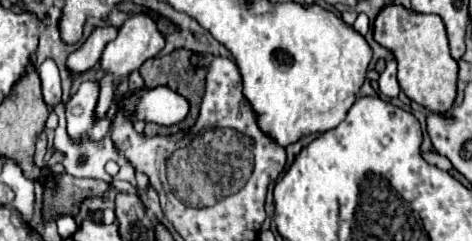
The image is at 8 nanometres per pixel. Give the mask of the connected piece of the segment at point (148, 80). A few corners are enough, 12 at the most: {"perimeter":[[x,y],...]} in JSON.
{"perimeter":[[190,49],[144,61],[148,87],[168,85],[190,103],[180,129],[200,113],[206,67],[190,61]]}

